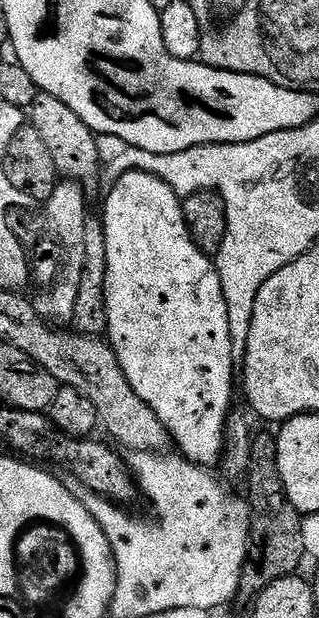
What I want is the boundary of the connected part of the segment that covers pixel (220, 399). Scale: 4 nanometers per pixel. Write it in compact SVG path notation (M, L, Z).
M124 172L114 181L111 193L103 204L103 229L105 230L105 250L107 251L107 273L105 274L105 310L107 311L106 339L121 362L121 370L133 386L133 390L157 414L157 418L167 429L170 439L180 448L182 455L196 466L220 463L225 452L225 429L227 415L231 412L231 395L237 392L237 361L233 358L233 342L229 338L229 310L225 310L225 294L221 290L221 278L212 257L204 256L203 251L193 242L183 217L183 200L161 178L148 172Z

